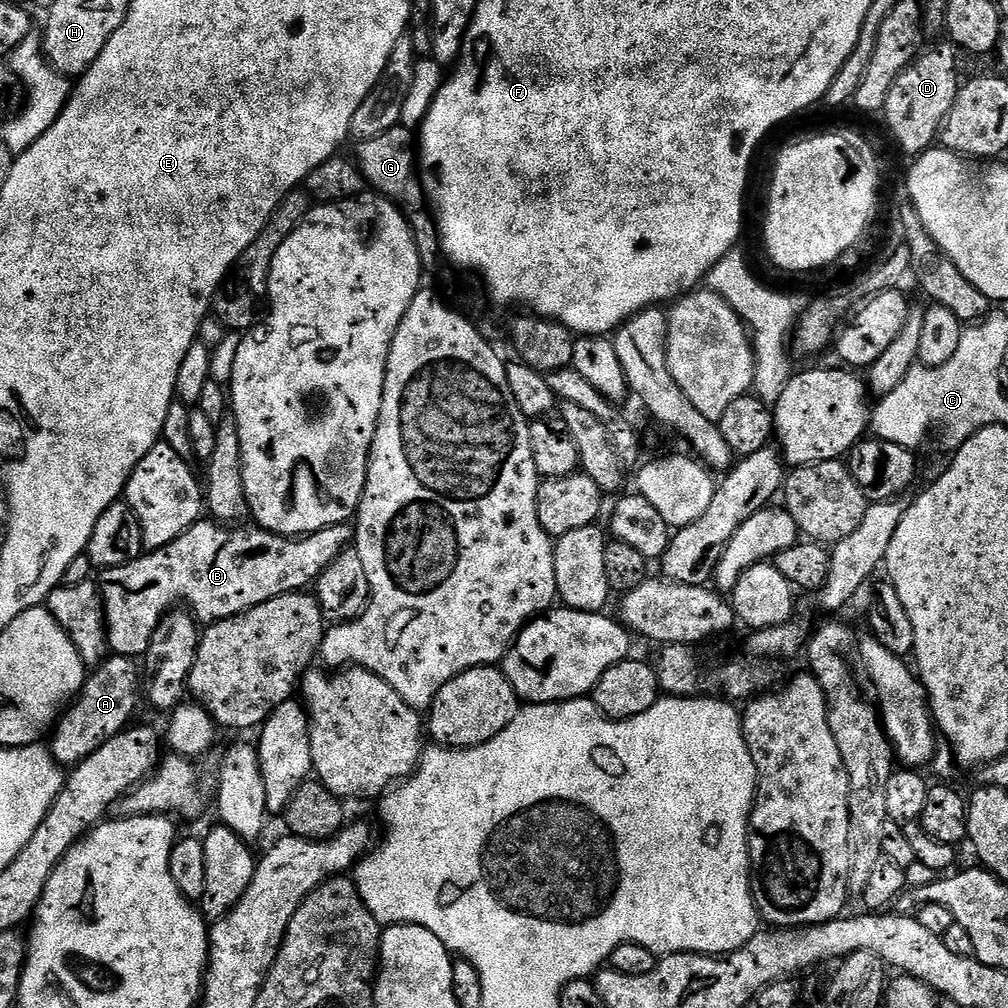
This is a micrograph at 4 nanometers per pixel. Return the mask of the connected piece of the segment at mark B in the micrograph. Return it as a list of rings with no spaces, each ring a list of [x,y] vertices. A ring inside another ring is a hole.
[[[201,518],[195,524],[191,524],[178,538],[174,538],[174,542],[170,542],[161,548],[153,548],[145,551],[134,562],[126,562],[122,566],[103,569],[99,573],[100,580],[98,579],[98,587],[100,596],[104,600],[104,622],[108,625],[109,649],[117,656],[143,657],[145,650],[150,646],[150,638],[154,638],[154,630],[158,630],[158,622],[162,622],[162,618],[167,612],[171,612],[173,608],[180,605],[183,605],[187,611],[191,612],[197,621],[203,622],[205,625],[210,625],[215,624],[217,620],[225,620],[231,616],[242,614],[254,606],[262,606],[262,602],[270,602],[270,598],[278,598],[282,594],[303,592],[311,589],[315,585],[318,577],[338,558],[338,554],[342,554],[344,549],[349,547],[354,540],[354,528],[348,522],[335,524],[334,526],[326,526],[322,530],[314,530],[309,536],[279,536],[259,526],[251,526],[252,528],[240,527],[244,526],[225,526],[223,523],[211,518]]]

